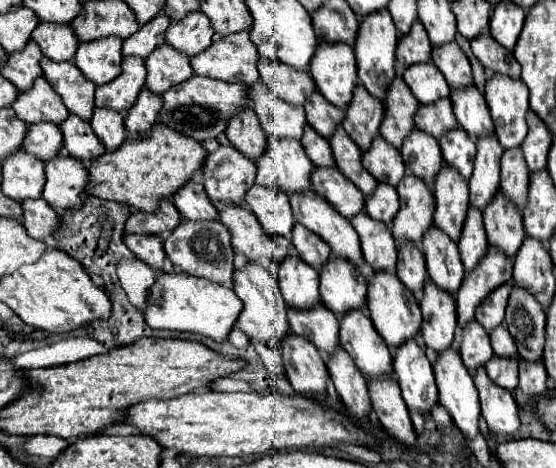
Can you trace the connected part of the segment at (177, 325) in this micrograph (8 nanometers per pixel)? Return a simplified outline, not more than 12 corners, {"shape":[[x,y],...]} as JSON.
{"shape":[[188,274],[156,276],[154,330],[224,342],[242,302]]}

